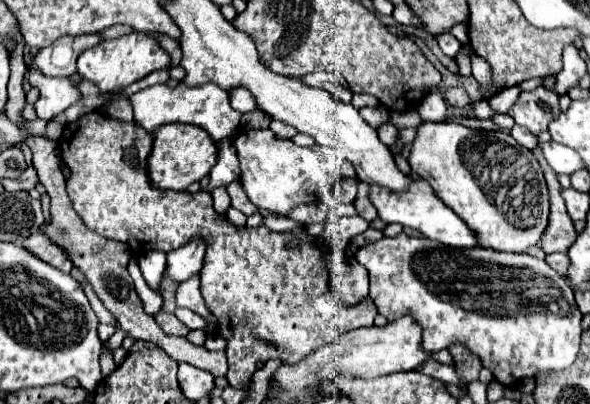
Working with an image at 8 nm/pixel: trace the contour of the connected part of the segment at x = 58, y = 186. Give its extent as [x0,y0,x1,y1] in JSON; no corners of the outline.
[25,136,227,376]

